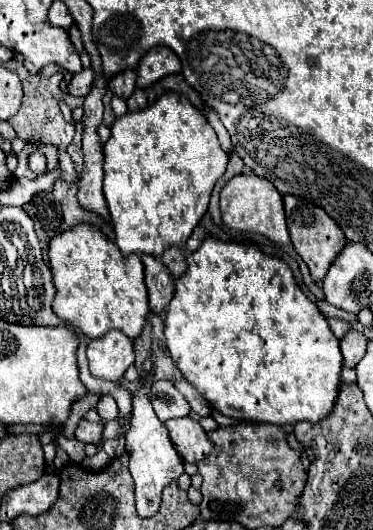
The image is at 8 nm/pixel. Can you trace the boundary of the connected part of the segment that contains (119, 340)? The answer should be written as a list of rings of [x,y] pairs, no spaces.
[[[108,331],[100,339],[88,341],[88,365],[90,373],[98,379],[118,381],[126,373],[126,369],[134,363],[134,347],[132,339],[128,339],[122,331]]]

